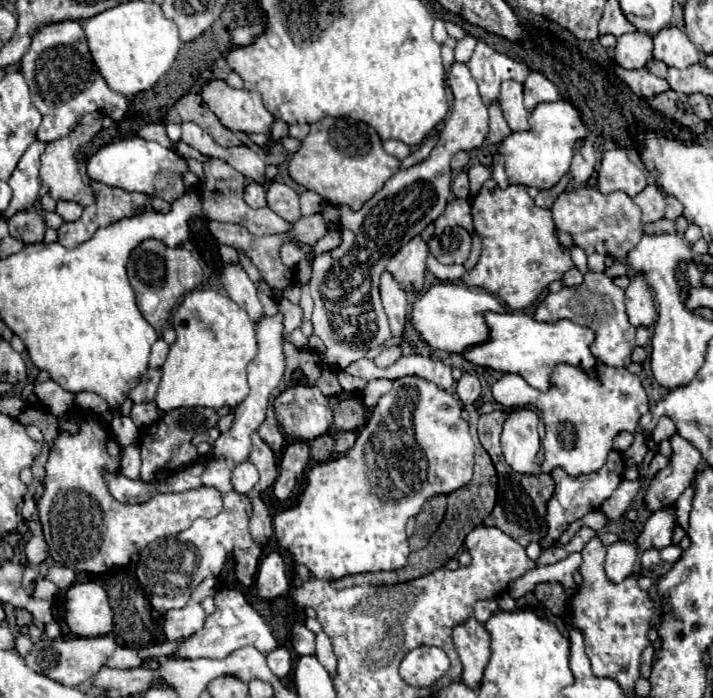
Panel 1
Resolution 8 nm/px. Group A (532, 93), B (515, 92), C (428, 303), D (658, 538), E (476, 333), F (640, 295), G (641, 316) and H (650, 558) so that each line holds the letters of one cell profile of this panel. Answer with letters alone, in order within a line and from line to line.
A
B
C E
D
F G
H

